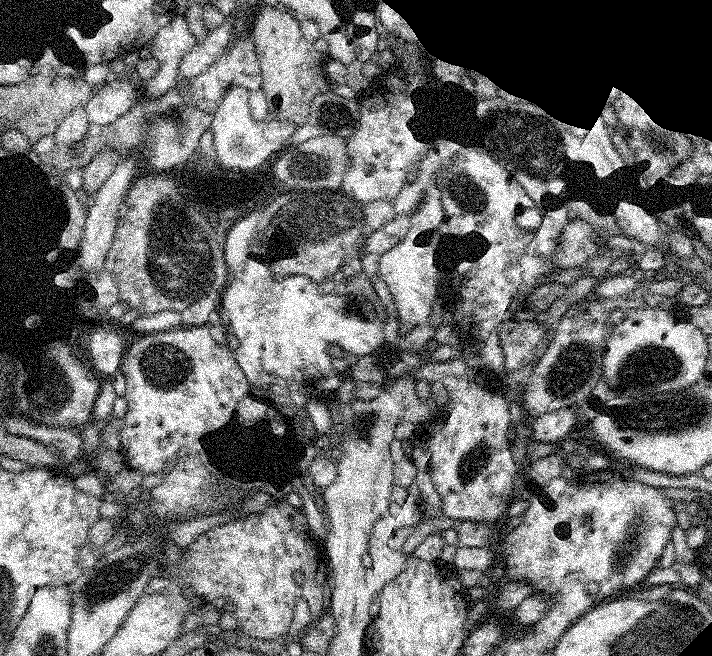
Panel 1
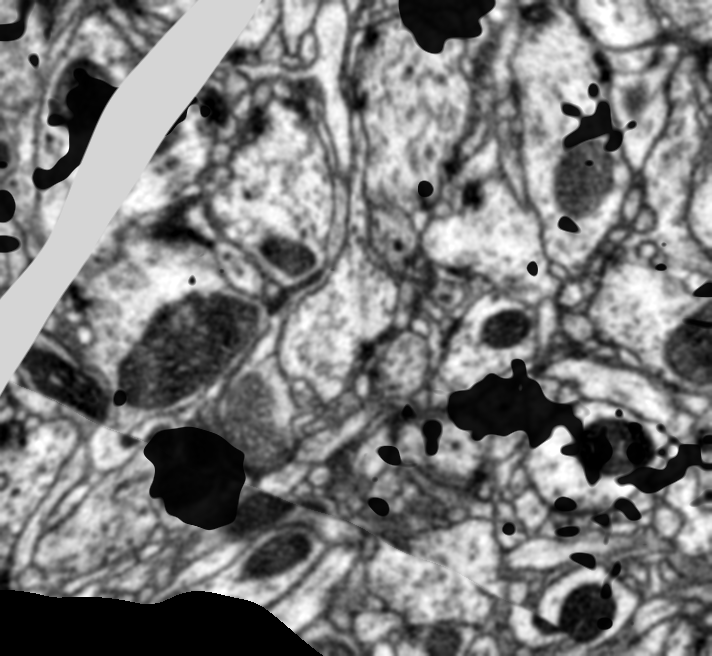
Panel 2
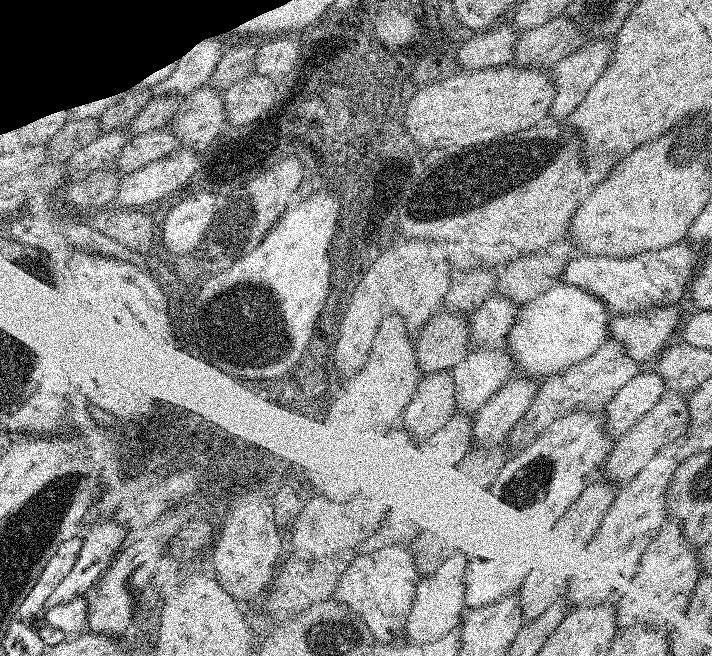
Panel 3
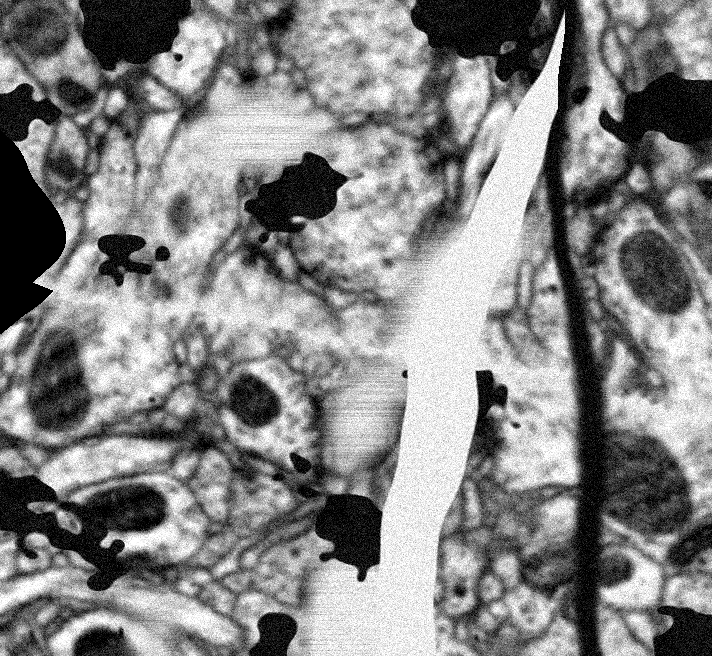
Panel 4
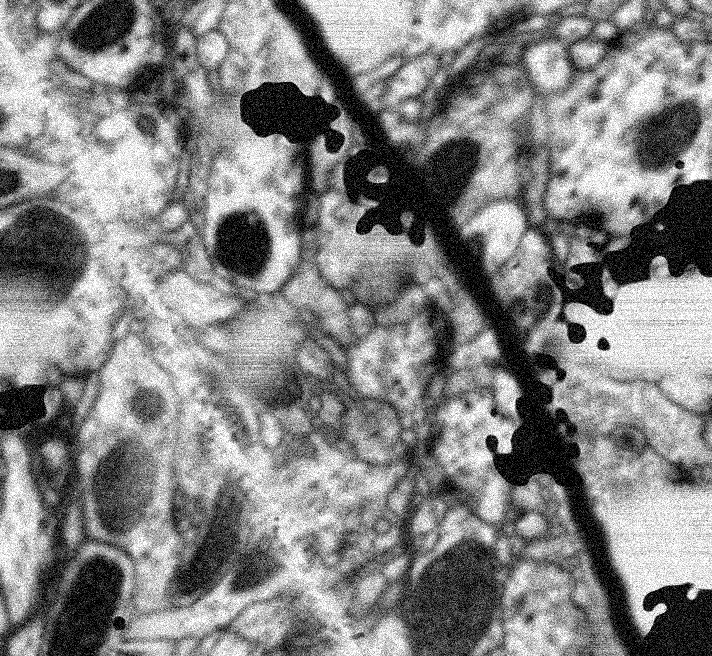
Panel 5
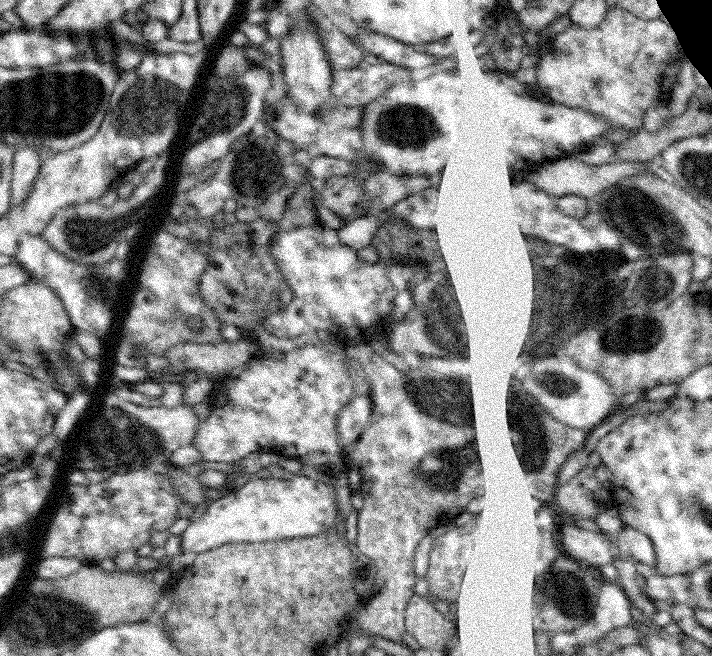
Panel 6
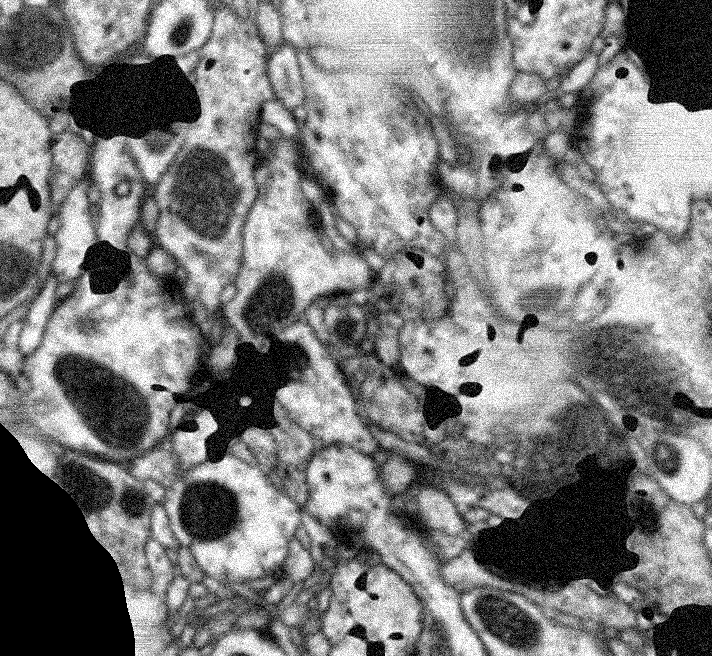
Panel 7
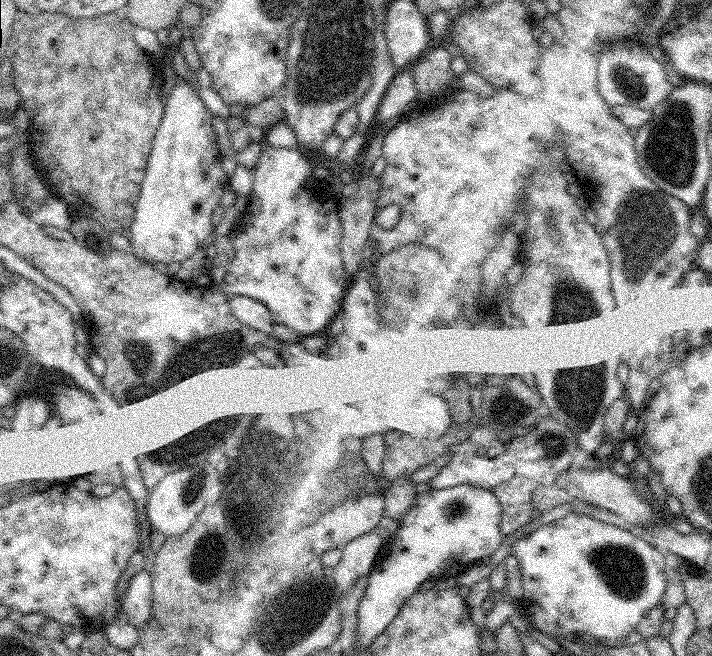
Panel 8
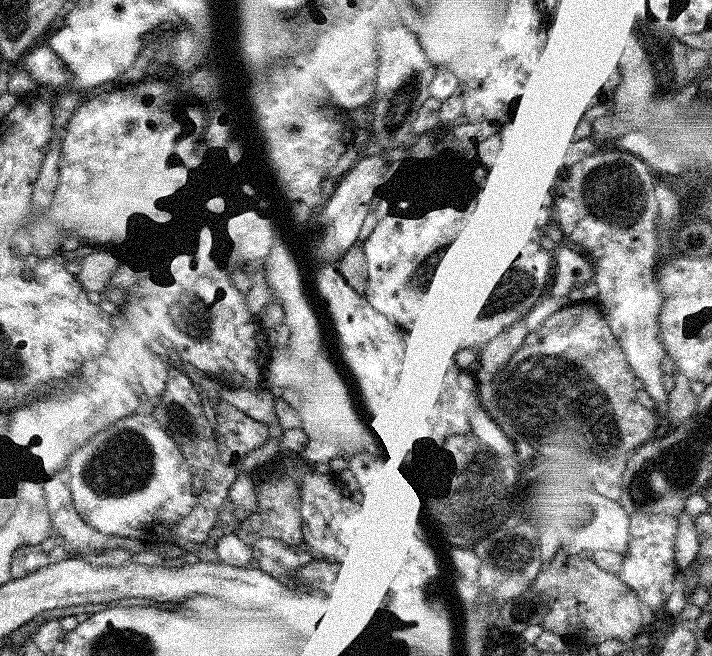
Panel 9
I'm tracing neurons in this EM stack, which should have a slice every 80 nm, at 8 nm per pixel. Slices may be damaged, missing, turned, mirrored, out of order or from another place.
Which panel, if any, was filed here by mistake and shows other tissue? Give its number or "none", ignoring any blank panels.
3

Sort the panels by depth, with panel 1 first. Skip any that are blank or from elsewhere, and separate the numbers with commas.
1, 9, 4, 2, 7, 8, 6, 5

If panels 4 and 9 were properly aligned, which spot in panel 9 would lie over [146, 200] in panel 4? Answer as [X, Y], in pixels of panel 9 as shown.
[56, 188]

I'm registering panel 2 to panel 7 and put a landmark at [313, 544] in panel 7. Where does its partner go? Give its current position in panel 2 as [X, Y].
[503, 494]

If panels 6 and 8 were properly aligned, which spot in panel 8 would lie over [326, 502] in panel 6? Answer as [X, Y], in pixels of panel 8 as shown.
[172, 242]

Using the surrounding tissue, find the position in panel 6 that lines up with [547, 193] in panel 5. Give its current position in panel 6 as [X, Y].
[615, 430]

